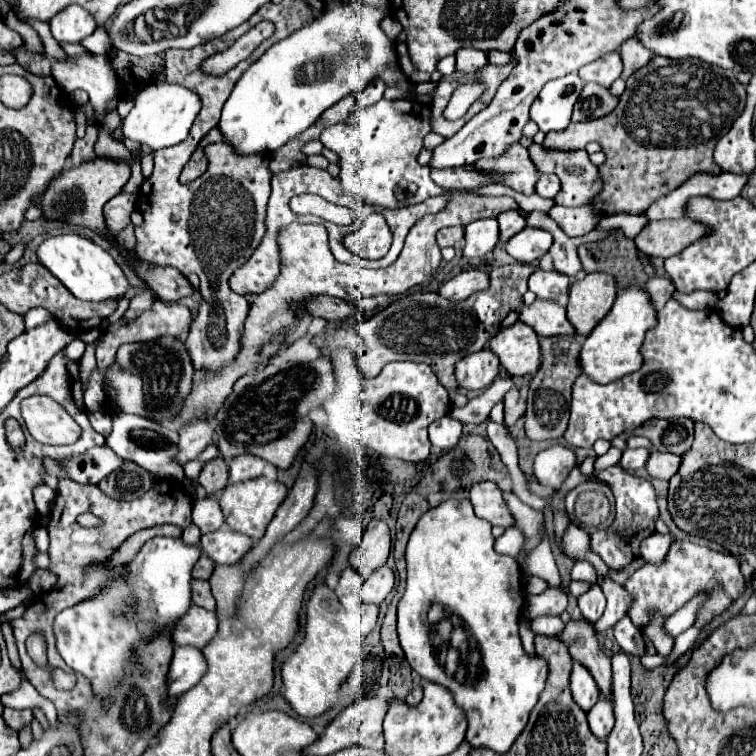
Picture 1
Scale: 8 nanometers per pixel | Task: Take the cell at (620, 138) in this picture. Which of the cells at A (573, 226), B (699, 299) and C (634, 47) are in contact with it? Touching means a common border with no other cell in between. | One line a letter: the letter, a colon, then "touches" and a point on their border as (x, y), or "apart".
A: touches (595, 212)
B: apart
C: touches (639, 68)

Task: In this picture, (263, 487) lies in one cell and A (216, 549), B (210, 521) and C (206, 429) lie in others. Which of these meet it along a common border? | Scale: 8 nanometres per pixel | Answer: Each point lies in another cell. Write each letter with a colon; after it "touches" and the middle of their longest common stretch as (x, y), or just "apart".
A: touches (240, 533)
B: touches (221, 510)
C: apart

